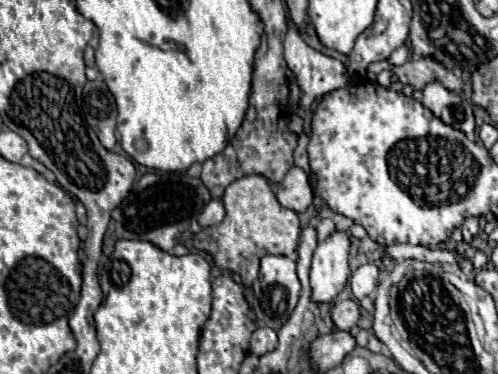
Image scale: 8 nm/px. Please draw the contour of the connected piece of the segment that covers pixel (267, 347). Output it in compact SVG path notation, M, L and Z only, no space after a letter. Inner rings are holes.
M260 326L258 330L254 330L252 340L250 340L250 352L256 356L262 356L266 352L272 352L276 348L278 340L276 340L276 332L272 328L264 328Z

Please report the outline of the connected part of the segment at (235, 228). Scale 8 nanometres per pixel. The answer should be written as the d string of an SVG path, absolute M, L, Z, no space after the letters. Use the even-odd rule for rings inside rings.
M256 174L232 182L222 196L222 204L226 208L226 218L218 226L202 228L192 238L192 246L196 250L208 252L216 268L238 274L242 278L240 286L246 294L252 288L252 282L258 278L258 264L260 258L268 254L268 248L274 248L274 254L282 254L296 260L300 222L296 212L280 206L270 182L264 176Z

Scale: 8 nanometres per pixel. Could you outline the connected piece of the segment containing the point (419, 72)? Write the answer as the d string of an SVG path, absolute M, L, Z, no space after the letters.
M422 56L418 60L408 60L402 66L392 66L392 72L398 76L402 84L412 84L416 90L422 90L430 80L442 82L448 90L460 92L464 82L456 78L444 64L432 60L432 56Z

